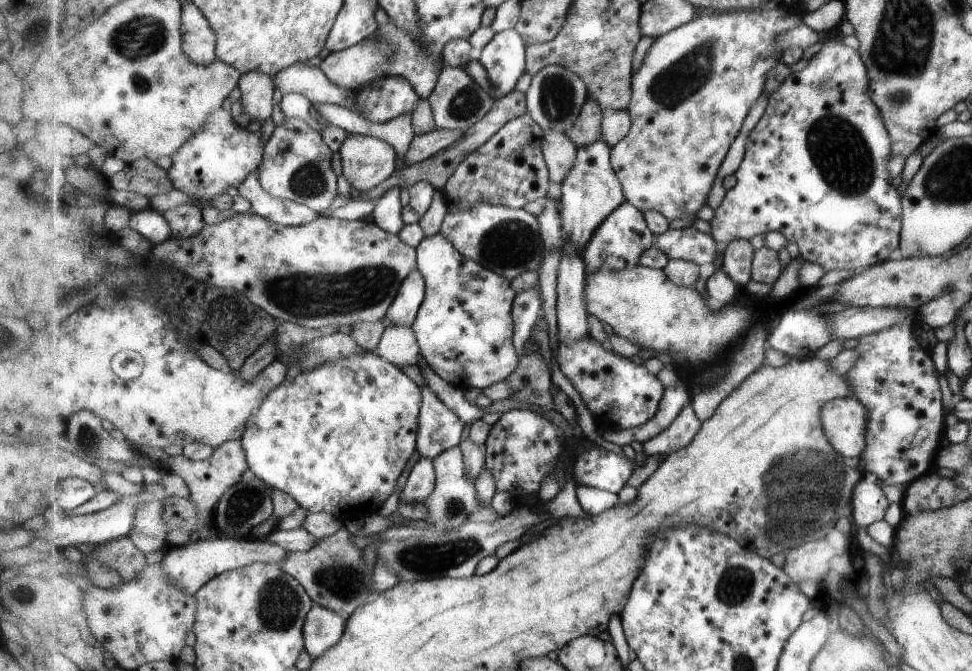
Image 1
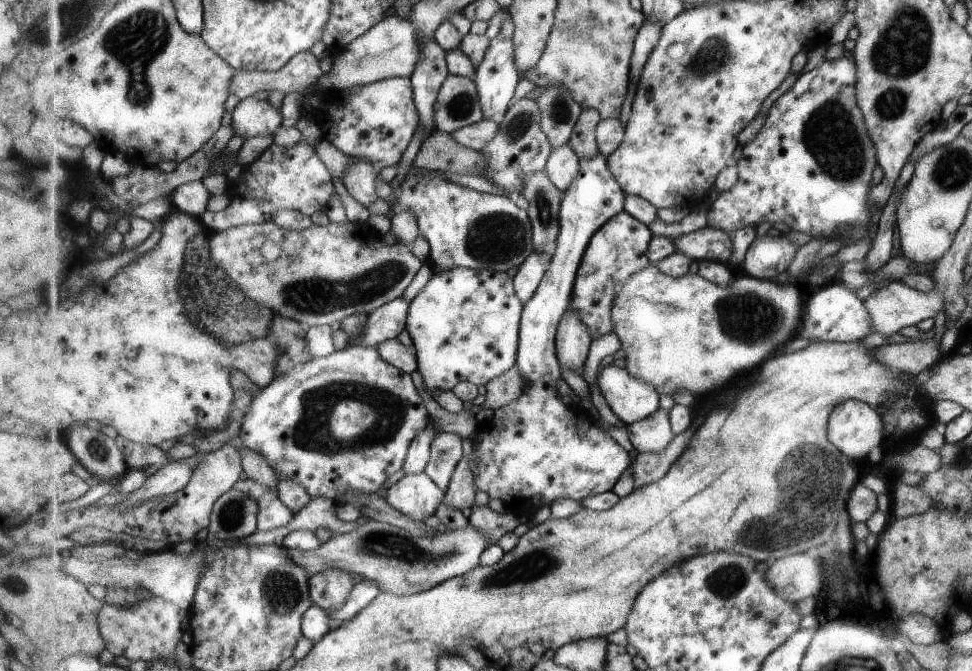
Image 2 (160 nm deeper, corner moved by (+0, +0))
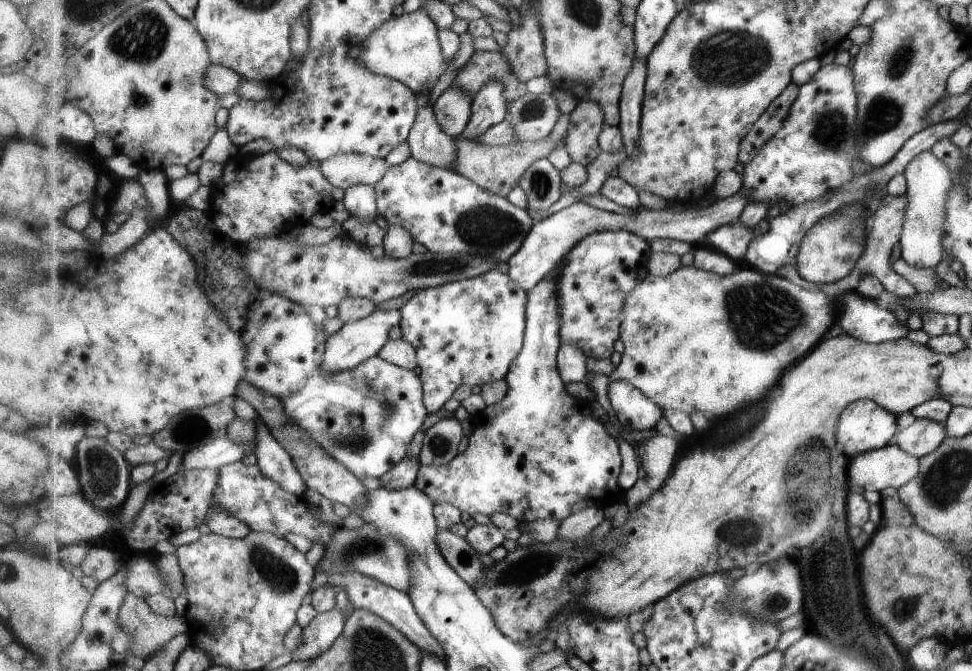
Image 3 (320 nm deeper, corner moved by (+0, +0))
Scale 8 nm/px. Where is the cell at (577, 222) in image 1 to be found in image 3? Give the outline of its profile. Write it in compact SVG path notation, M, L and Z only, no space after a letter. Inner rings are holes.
M565 258L547 275L537 286L535 290L528 293L528 307L527 316L528 322L526 324L526 335L524 336L524 347L521 349L520 355L513 361L509 374L506 376L508 380L508 395L500 400L498 403L491 406L485 406L485 408L479 412L479 416L475 422L475 428L471 436L469 436L468 447L461 453L459 453L451 462L446 465L421 465L418 477L414 484L419 487L424 493L426 493L432 501L437 505L447 503L457 508L460 508L463 512L467 512L471 518L479 512L486 514L490 518L497 513L505 513L511 515L514 519L517 519L521 524L527 522L533 522L533 520L539 520L547 518L558 520L562 522L571 514L577 514L579 511L585 510L590 506L597 506L597 508L607 508L611 504L624 501L624 488L620 485L620 476L622 473L622 466L624 463L624 456L619 450L619 442L614 440L613 436L607 432L602 420L594 415L581 415L579 410L583 405L583 402L579 399L573 398L567 388L565 388L565 381L560 373L558 367L558 352L562 345L562 338L560 337L561 328L561 315L560 315L560 272L564 269Z

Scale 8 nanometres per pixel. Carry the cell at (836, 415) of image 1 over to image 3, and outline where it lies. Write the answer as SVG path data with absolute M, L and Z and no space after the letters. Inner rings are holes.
M857 399L841 415L837 429L840 449L848 457L891 444L897 416L872 400Z

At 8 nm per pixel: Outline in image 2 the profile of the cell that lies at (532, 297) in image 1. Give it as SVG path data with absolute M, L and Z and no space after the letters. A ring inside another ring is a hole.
M535 250L525 260L514 274L516 291L522 298L524 304L534 297L535 291L539 288L544 274L549 270L553 253L551 251Z

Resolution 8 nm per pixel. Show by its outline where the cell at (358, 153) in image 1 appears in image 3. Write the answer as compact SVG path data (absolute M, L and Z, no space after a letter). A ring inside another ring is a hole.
M361 183L347 189L342 204L350 217L361 219L364 223L375 220L377 214L380 214L377 193L371 185Z

